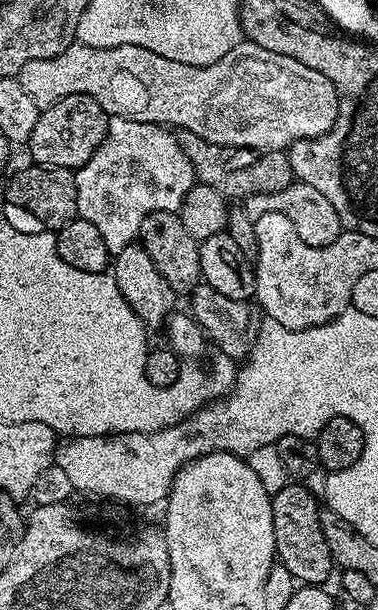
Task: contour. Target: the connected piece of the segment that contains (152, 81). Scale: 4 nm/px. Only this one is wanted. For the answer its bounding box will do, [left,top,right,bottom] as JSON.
[19,42,337,150]

